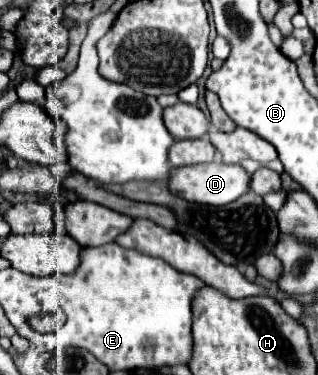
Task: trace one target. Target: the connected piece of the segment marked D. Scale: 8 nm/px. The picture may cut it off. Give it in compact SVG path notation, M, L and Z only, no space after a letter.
M204 163L204 165L188 165L188 167L178 167L172 169L172 177L170 177L170 189L174 195L180 195L188 201L194 203L204 203L204 205L228 205L236 199L240 199L242 195L246 195L250 191L250 179L252 175L240 167L240 165L226 165L226 163Z

